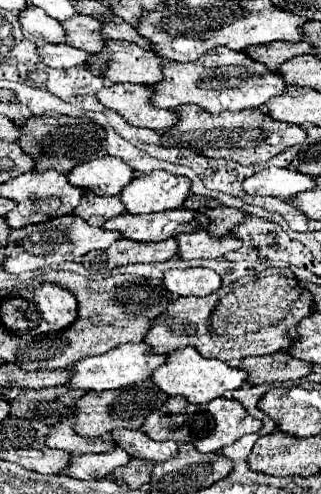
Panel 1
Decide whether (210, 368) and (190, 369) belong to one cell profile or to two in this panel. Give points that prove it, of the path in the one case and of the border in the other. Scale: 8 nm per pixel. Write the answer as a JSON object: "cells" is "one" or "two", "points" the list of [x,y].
{"cells":"one","points":[[200,365]]}

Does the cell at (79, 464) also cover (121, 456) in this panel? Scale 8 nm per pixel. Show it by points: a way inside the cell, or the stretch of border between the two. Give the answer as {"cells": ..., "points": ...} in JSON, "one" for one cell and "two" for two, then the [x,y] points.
{"cells":"one","points":[[100,464]]}

